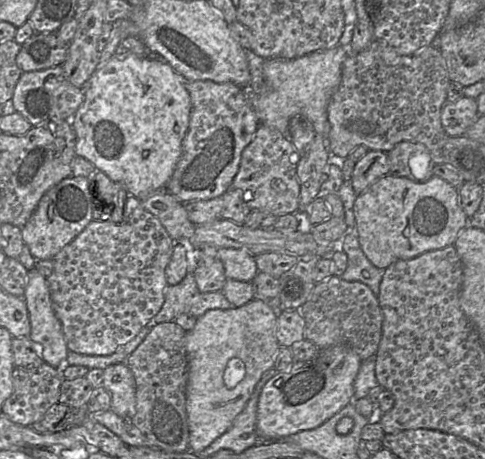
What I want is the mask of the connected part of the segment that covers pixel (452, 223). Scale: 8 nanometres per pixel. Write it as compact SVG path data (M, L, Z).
M391 174L382 176L356 197L353 210L360 247L368 260L382 270L398 260L453 245L459 233L469 224L469 217L460 204L459 191L435 174L423 182Z

